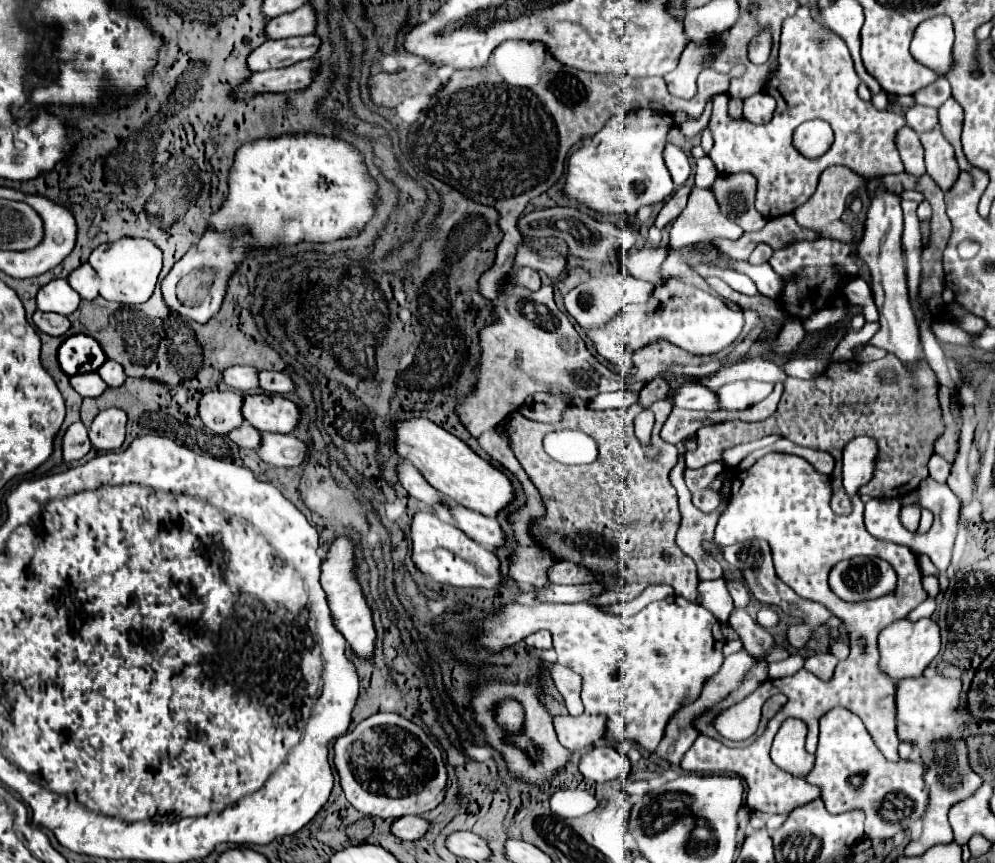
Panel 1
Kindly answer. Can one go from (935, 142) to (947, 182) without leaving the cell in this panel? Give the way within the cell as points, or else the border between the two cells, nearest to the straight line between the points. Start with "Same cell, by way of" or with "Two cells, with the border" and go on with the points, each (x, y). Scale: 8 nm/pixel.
Same cell, by way of (940, 163)

